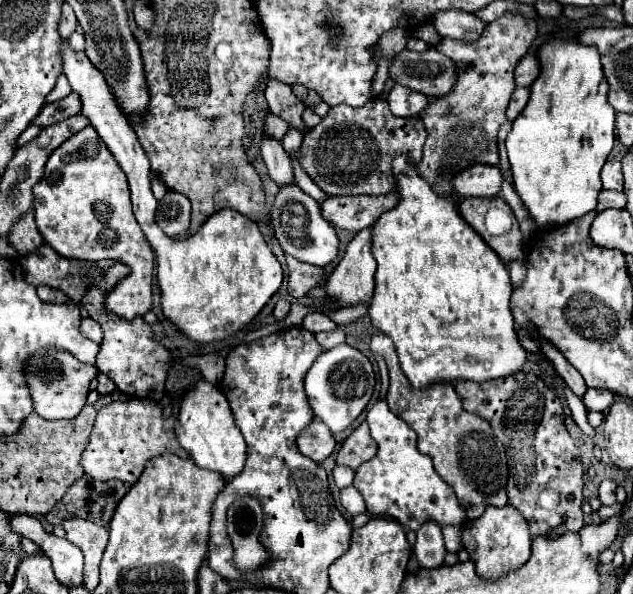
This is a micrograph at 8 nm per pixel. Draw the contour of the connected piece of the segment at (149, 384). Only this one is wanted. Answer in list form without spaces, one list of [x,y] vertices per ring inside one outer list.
[[[125,264],[111,266],[109,274],[105,274],[105,284],[101,282],[101,286],[93,286],[93,290],[89,290],[89,294],[85,294],[81,306],[103,328],[101,350],[97,354],[97,368],[99,368],[99,372],[107,374],[117,384],[119,392],[123,392],[127,396],[161,400],[163,390],[165,390],[167,372],[169,372],[169,362],[171,362],[169,350],[155,340],[153,330],[143,320],[143,316],[135,316],[135,320],[125,320],[125,318],[119,318],[117,314],[113,314],[113,312],[109,312],[105,308],[107,292],[111,290],[111,286],[117,286],[119,280],[129,276],[129,272],[131,270]]]

